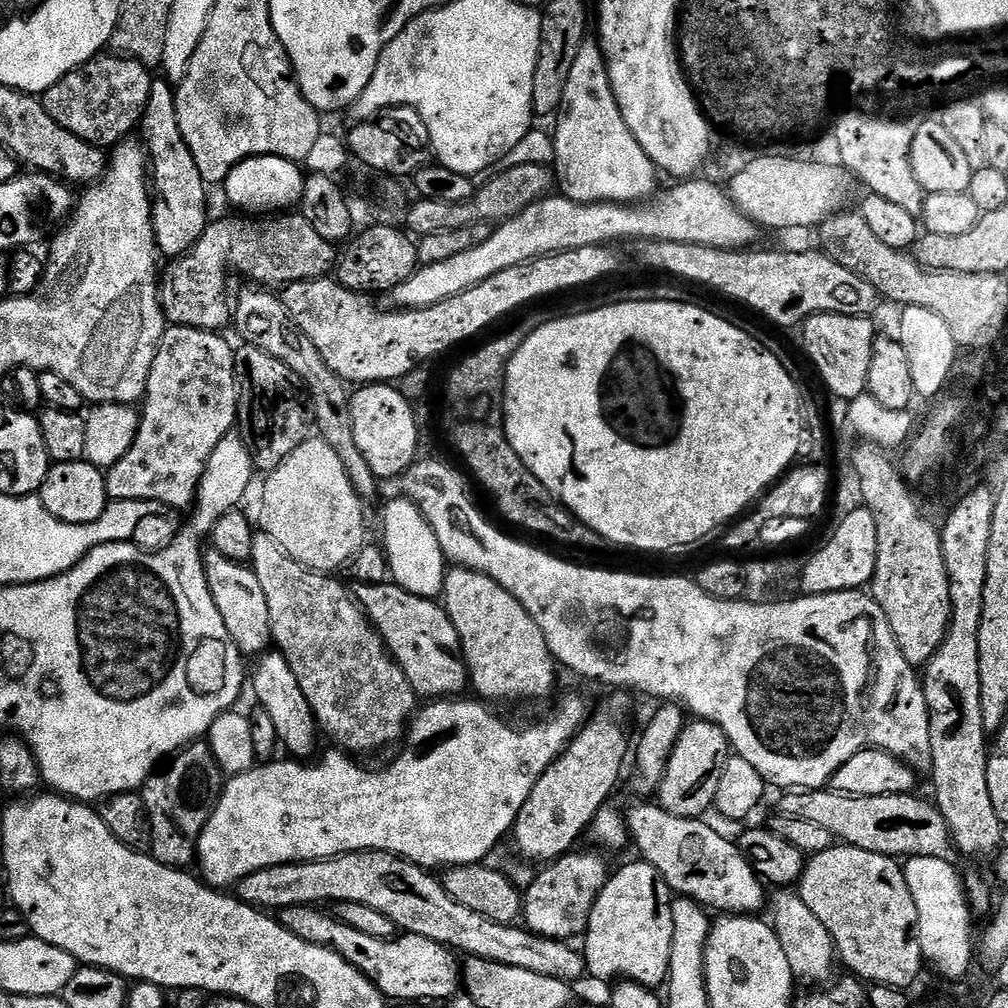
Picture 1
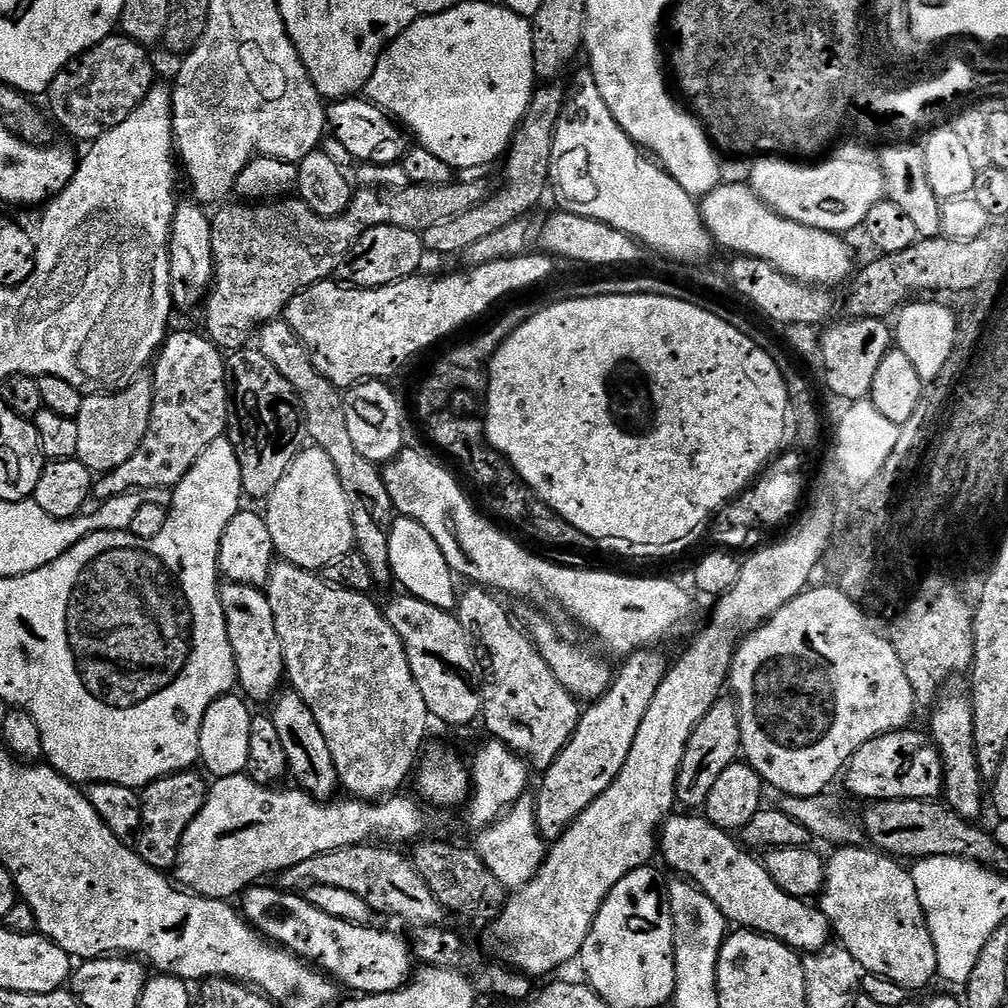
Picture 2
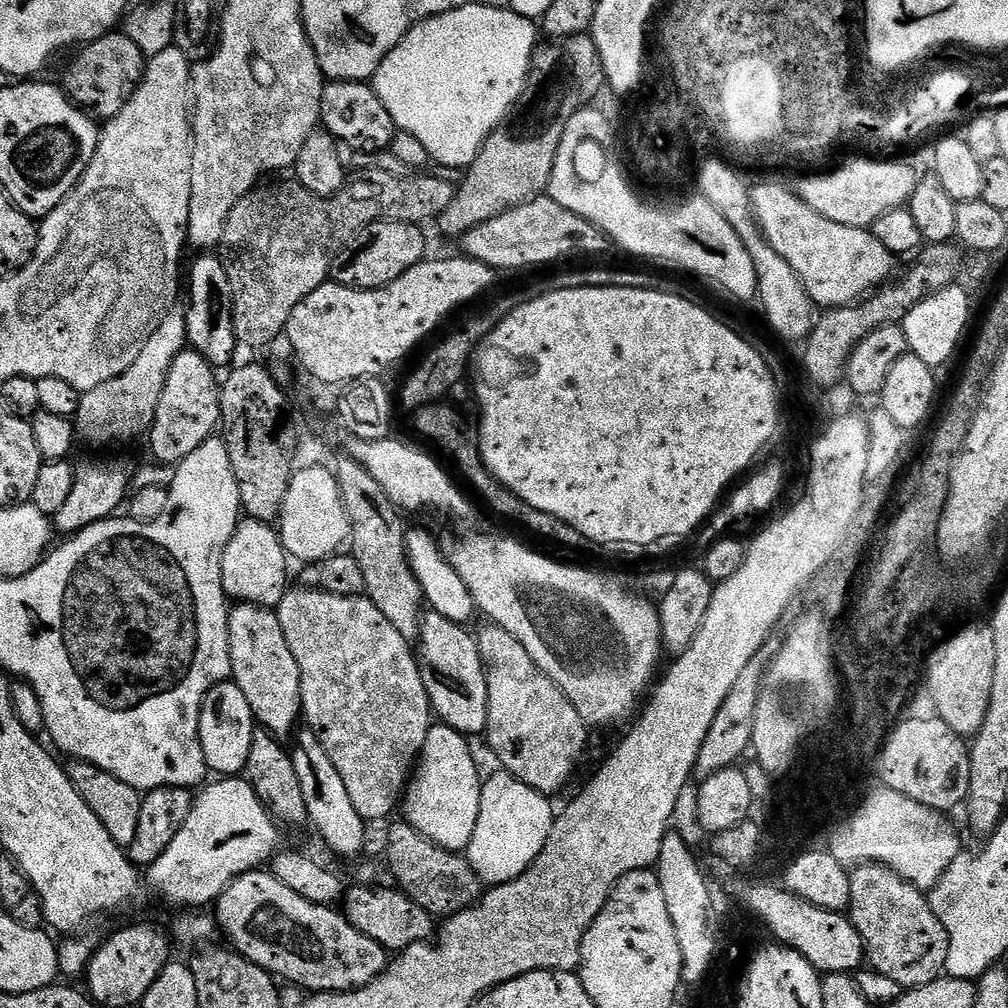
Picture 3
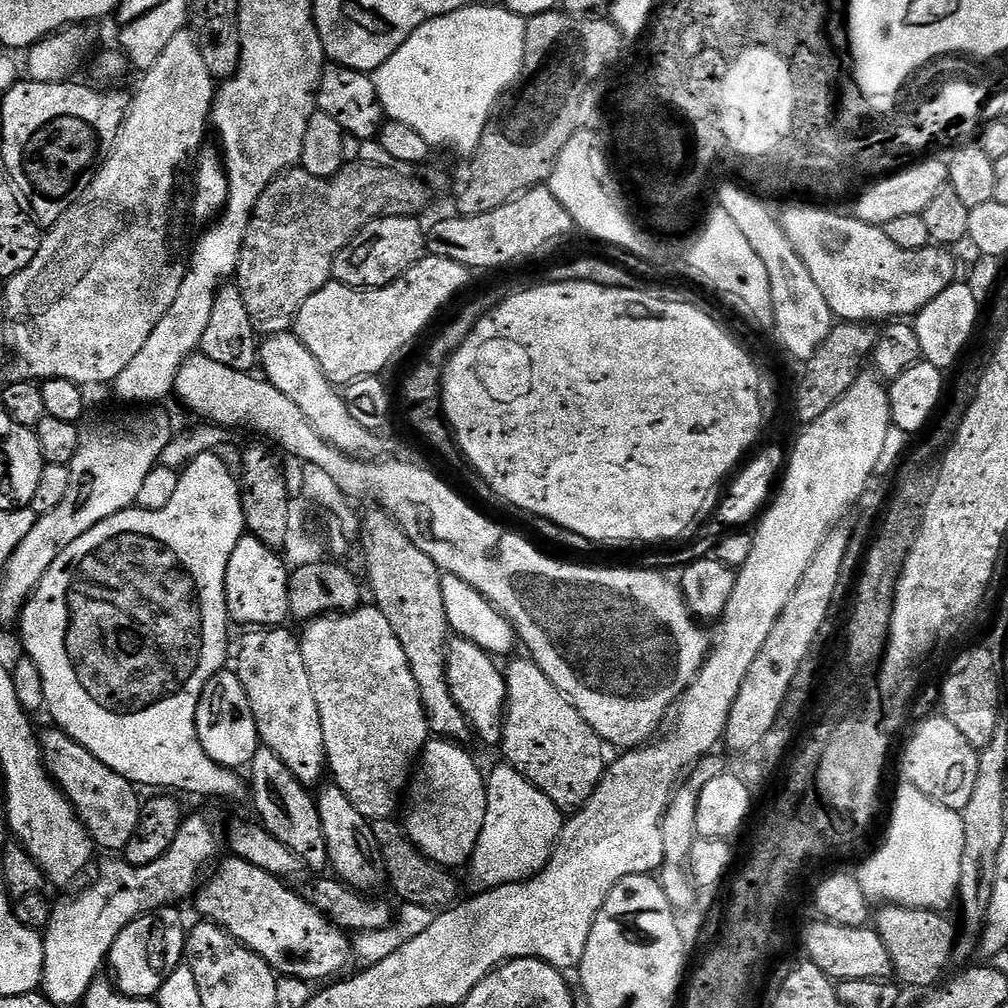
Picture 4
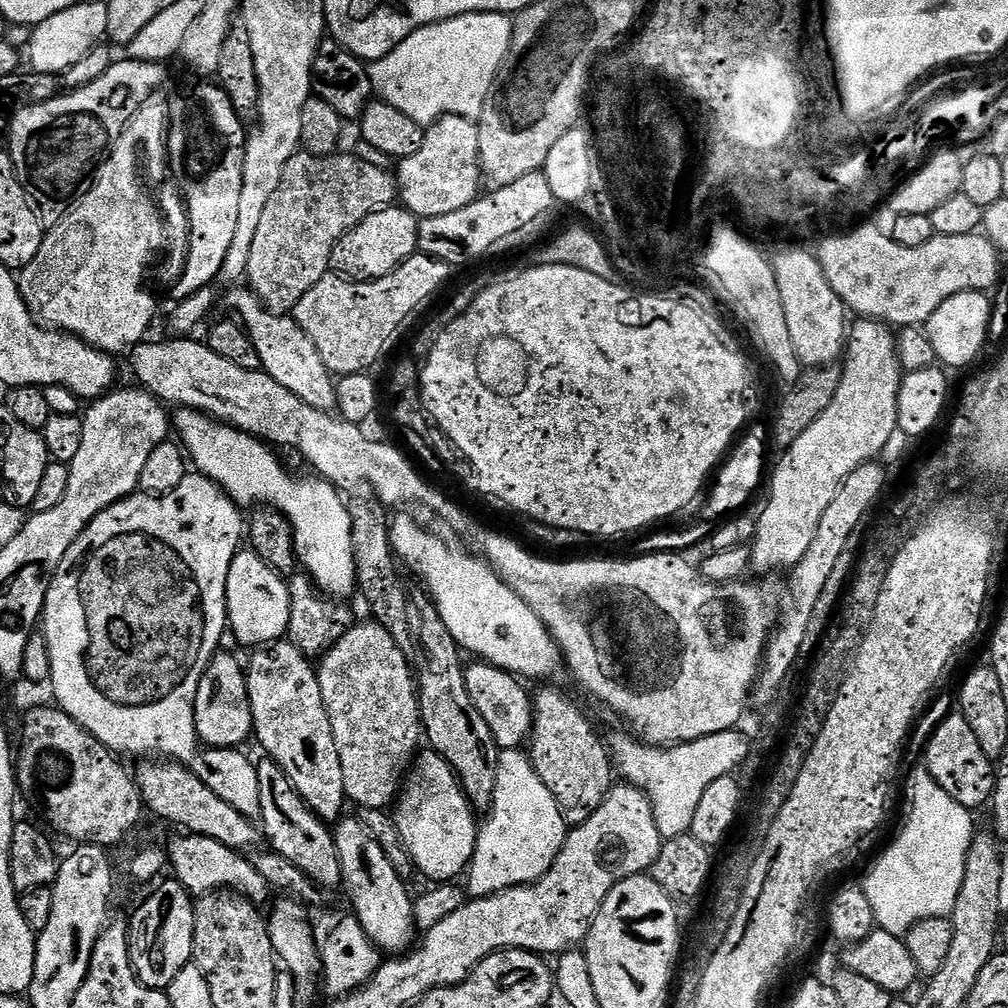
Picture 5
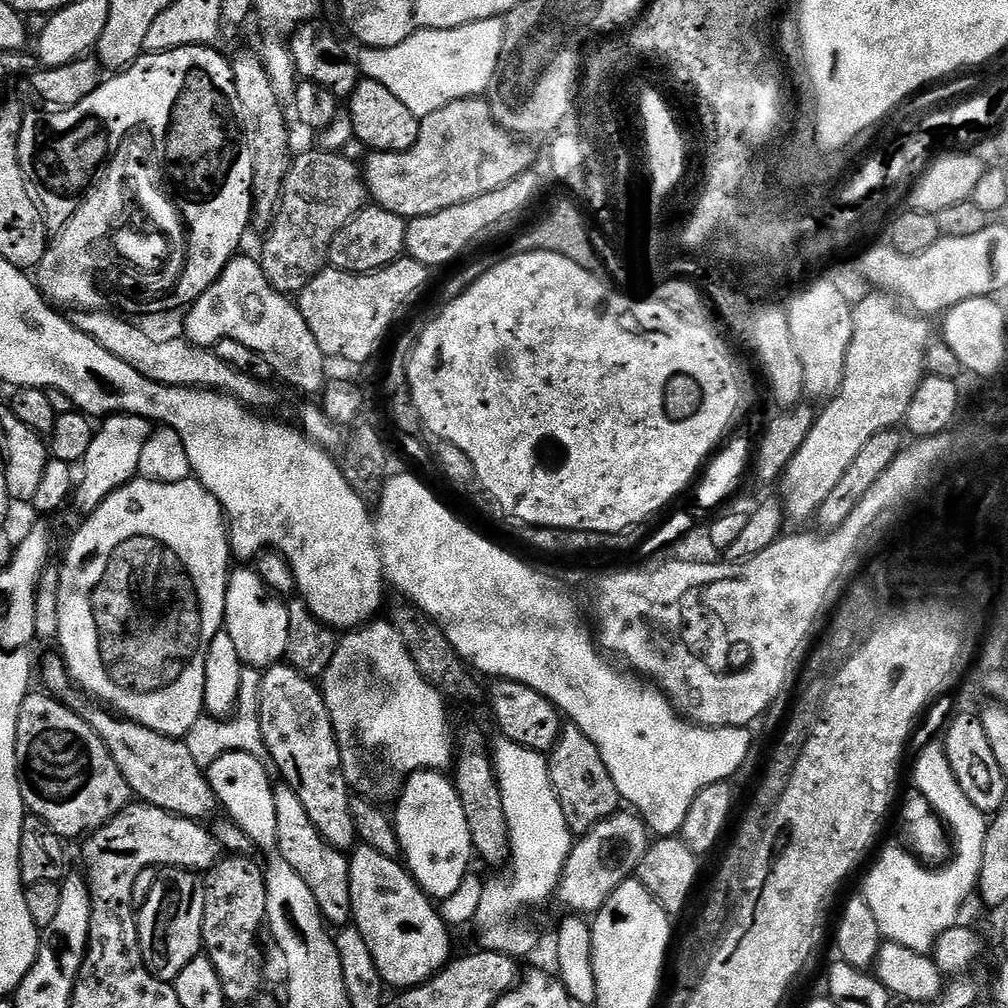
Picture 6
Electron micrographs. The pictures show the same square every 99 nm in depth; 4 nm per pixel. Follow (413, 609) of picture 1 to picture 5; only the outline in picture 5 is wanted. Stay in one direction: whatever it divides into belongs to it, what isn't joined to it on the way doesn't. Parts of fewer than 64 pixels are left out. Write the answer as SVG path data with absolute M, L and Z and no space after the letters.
M472 662L464 668L466 691L470 694L470 702L474 702L478 714L482 714L486 726L490 726L490 734L494 734L494 742L498 742L501 750L505 748L523 749L532 735L532 723L536 717L534 696L527 692L525 681L513 676L511 672L495 668L492 664Z

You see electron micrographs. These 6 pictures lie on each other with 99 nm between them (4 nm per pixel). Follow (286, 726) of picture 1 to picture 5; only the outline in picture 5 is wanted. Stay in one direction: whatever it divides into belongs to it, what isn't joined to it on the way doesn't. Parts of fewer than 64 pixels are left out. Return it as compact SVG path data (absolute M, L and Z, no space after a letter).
M359 818L348 819L341 819L335 825L334 835L338 862L342 862L342 892L352 903L351 915L361 923L381 953L407 953L418 936L413 912L414 896L408 893L409 885L394 870L394 866L390 866L390 858L386 858L382 846L378 846L364 823Z

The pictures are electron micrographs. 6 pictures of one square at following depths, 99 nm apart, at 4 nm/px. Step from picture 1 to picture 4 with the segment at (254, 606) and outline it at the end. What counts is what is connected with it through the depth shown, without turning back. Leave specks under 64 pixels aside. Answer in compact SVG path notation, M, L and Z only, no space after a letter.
M288 626L278 628L258 628L248 630L244 636L244 641L240 644L240 653L235 653L234 671L236 677L242 682L242 690L246 690L246 698L250 698L250 710L254 710L254 722L258 726L258 734L260 735L261 745L270 750L274 750L274 754L278 754L278 758L282 758L282 762L286 762L286 766L290 766L290 774L294 774L294 778L298 778L305 786L319 785L320 779L326 776L326 765L328 763L328 755L324 749L324 739L322 738L322 718L318 718L318 702L314 702L314 686L310 686L310 670L306 670L306 662L302 658L302 646L300 645L299 635L294 631L291 632Z

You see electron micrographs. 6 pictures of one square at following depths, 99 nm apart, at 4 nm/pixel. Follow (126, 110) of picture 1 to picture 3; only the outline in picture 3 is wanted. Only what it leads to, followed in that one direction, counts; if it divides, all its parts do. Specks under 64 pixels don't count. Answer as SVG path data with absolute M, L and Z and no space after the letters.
M122 30L106 32L102 38L89 40L80 50L64 72L64 92L89 116L100 122L110 121L122 110L122 106L126 106L126 102L130 102L134 90L138 90L144 77L146 58Z

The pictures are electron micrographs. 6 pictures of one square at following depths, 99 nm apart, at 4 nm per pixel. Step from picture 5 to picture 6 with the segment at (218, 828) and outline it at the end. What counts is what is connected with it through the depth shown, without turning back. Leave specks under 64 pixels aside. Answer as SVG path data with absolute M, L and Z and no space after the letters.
M53 654L53 656L45 658L44 684L45 686L43 685L43 687L51 695L67 704L73 712L76 712L91 726L98 734L98 738L102 738L102 742L110 750L110 754L114 758L118 770L122 770L122 778L126 778L126 782L131 786L133 797L139 798L145 804L153 804L162 810L173 812L176 816L197 822L207 821L207 816L212 811L217 811L216 796L208 784L208 776L205 769L200 768L198 762L194 762L187 743L183 739L163 736L146 726L135 724L133 720L126 720L119 715L113 714L107 707L101 706L99 703L90 702L89 697L73 685L72 677L69 676L68 668L64 664L64 658L59 654Z

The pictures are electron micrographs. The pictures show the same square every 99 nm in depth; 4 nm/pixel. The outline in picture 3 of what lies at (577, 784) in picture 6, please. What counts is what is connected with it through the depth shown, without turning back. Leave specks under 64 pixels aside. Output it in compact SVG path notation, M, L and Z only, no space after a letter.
M491 622L485 623L485 628L481 632L475 633L476 644L480 648L480 661L484 664L484 672L488 676L488 730L486 733L486 741L492 747L492 752L496 755L496 760L501 769L510 773L514 778L518 778L522 782L526 782L526 786L530 786L534 790L538 790L542 795L549 798L555 797L555 792L560 792L572 779L576 776L576 771L580 768L580 763L584 760L584 751L588 748L588 735L590 729L585 724L584 719L578 714L578 710L574 710L574 706L570 702L570 698L566 698L566 694L562 694L560 687L553 682L546 674L542 674L542 670L538 670L538 666L534 662L534 658L530 658L530 654L526 654L526 650L522 647L522 642L518 642L518 638L514 638L514 634L506 634L506 630L502 630Z

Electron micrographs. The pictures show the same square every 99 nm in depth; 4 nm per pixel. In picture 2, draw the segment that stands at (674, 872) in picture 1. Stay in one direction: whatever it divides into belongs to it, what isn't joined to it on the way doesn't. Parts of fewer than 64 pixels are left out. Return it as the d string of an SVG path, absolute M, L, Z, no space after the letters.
M673 814L664 821L658 833L659 855L664 855L676 874L683 874L699 886L722 910L729 925L772 936L801 954L815 954L829 947L834 933L819 907L783 892L763 863L757 857L755 860L755 855L741 846L733 833L714 826L703 815L684 815L688 816Z

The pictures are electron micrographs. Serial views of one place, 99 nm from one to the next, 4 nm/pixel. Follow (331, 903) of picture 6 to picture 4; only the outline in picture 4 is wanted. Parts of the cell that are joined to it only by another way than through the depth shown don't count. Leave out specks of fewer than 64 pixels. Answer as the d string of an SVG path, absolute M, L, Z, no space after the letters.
M261 746L254 754L250 765L250 800L256 807L259 823L264 825L282 846L294 850L298 858L302 858L305 869L329 867L326 850L326 834L322 834L322 818L316 805L316 796L294 774L290 774L290 766L274 754L274 750Z

